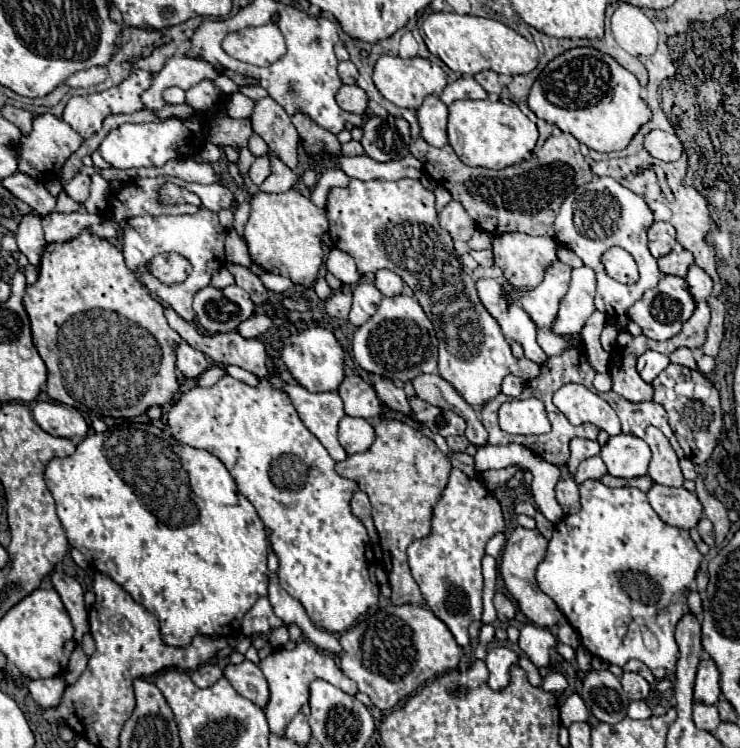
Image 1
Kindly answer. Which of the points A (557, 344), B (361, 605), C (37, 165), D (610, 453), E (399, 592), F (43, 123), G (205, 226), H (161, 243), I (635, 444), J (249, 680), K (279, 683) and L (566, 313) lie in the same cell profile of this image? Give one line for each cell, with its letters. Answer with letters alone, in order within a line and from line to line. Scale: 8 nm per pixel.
A
B
C F
D I
E
G H
J
K
L

